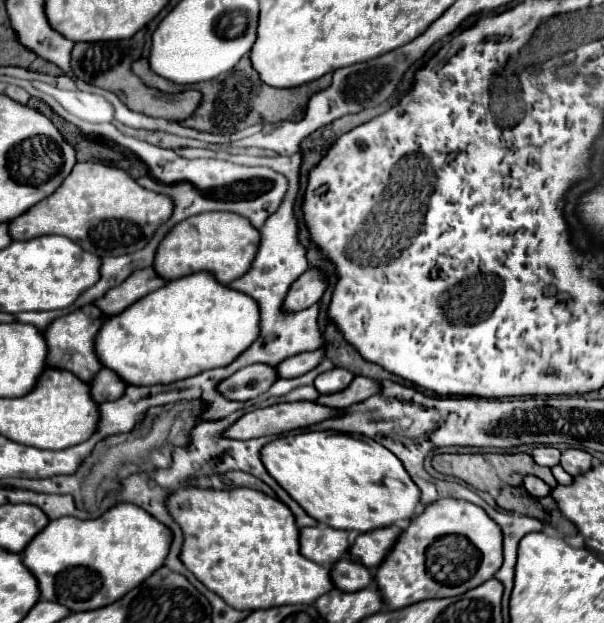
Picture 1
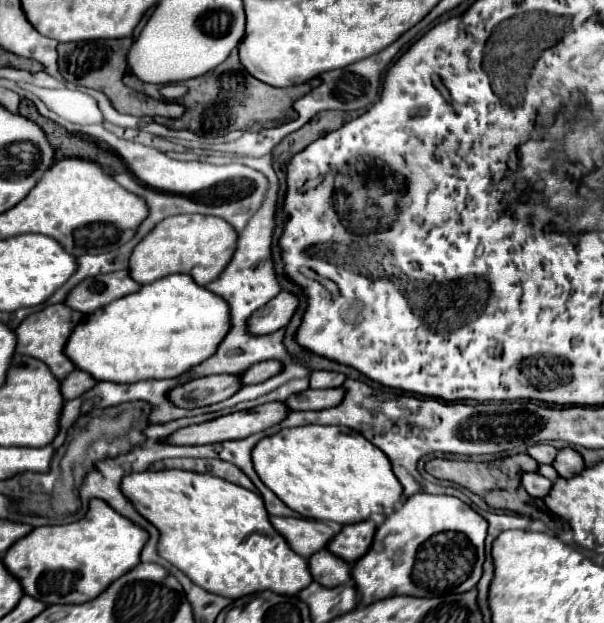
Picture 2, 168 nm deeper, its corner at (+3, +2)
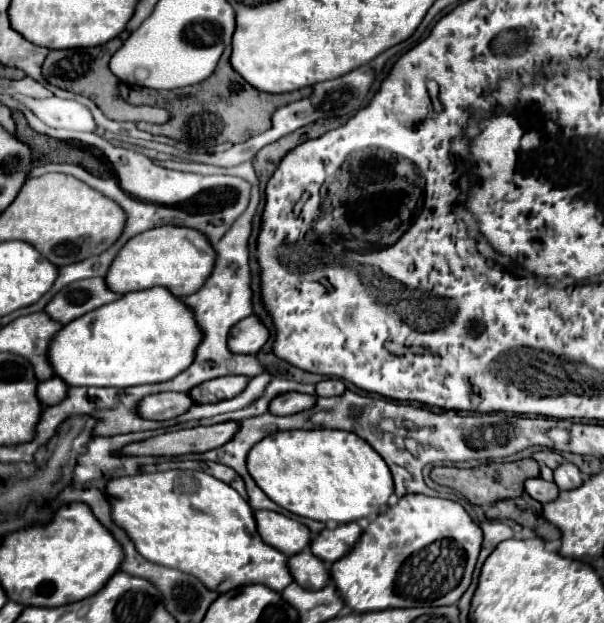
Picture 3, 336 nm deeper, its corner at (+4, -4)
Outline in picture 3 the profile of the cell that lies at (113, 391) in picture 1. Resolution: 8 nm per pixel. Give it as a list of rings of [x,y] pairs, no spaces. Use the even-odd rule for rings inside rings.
[[[59,377],[47,379],[45,383],[37,385],[37,399],[43,405],[55,405],[55,403],[63,401],[65,395],[67,395],[67,385]]]

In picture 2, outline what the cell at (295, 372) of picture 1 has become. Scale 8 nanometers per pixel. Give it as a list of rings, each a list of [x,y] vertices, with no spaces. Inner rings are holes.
[[[262,361],[252,365],[252,369],[242,373],[242,383],[244,385],[254,385],[254,383],[262,383],[270,377],[274,377],[276,373],[280,373],[284,369],[284,365],[280,361]]]

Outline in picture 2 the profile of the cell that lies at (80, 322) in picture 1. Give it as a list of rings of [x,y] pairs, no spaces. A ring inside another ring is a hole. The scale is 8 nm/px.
[[[64,303],[62,305],[50,305],[50,307],[42,309],[42,311],[36,311],[28,319],[24,319],[20,323],[20,327],[16,329],[18,353],[44,361],[50,367],[50,371],[54,373],[54,377],[62,381],[76,369],[76,365],[68,359],[64,349],[66,349],[66,343],[68,343],[68,339],[70,339],[70,335],[74,331],[74,327],[80,325],[82,321],[84,321],[84,315],[74,311],[74,309],[70,309]]]

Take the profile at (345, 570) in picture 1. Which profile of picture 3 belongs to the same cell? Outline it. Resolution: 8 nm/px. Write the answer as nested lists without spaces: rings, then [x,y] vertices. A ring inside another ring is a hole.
[[[301,551],[301,555],[289,557],[289,573],[293,575],[295,583],[311,591],[325,587],[329,581],[327,565],[309,551]]]

